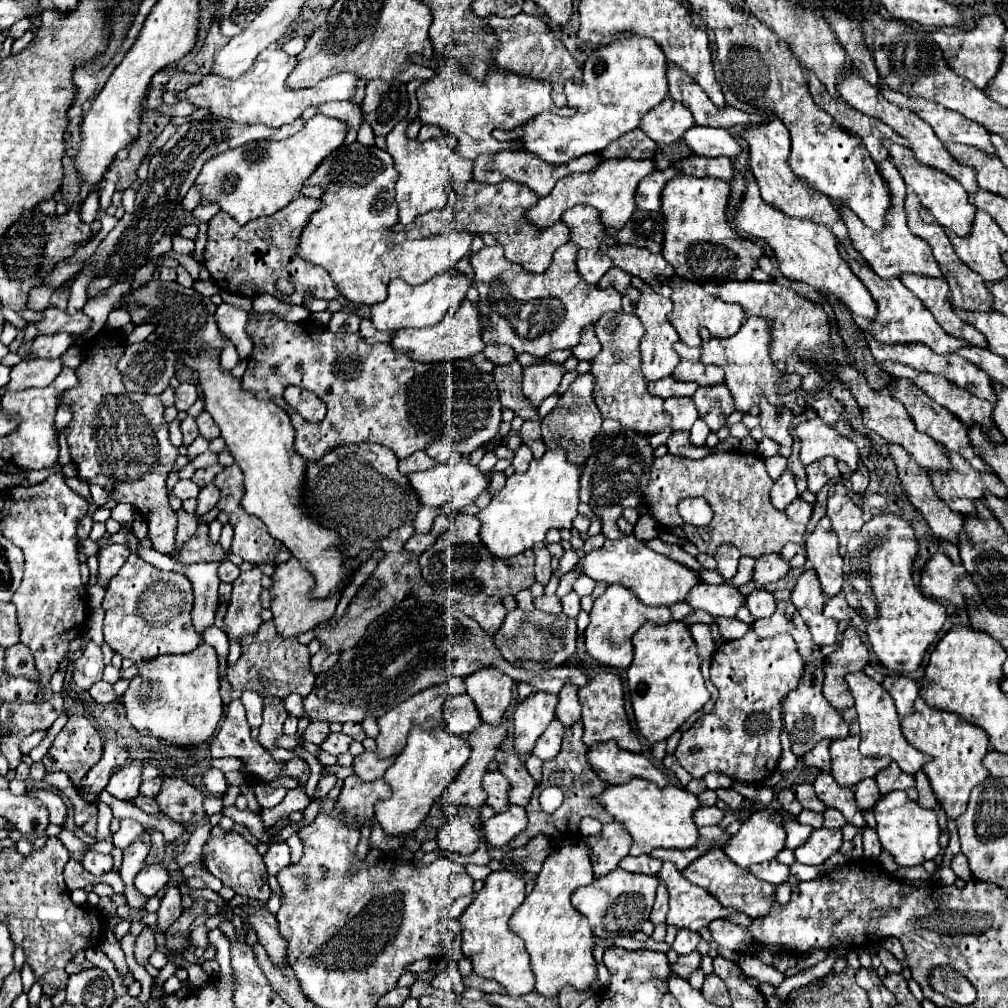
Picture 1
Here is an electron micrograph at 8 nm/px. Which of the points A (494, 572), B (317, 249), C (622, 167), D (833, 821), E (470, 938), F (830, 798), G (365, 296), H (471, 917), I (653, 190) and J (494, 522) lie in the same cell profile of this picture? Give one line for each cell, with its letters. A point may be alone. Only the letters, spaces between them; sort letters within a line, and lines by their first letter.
A
B G
C
D
E H
F
I
J

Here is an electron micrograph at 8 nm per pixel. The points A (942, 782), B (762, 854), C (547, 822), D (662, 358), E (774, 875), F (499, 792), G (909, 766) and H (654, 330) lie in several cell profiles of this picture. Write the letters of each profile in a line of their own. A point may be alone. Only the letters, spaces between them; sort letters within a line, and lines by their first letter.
A
B
C
D H
E
F
G

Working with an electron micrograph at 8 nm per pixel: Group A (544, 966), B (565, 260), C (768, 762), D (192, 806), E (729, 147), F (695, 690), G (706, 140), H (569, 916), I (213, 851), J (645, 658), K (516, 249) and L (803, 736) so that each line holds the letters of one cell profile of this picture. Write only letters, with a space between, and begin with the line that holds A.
A H
B
C
D
E G
F J
I
K
L

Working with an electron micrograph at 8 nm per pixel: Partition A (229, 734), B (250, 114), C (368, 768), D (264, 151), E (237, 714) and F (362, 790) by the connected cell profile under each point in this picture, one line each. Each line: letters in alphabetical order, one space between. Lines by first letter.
A E
B
C
D
F

